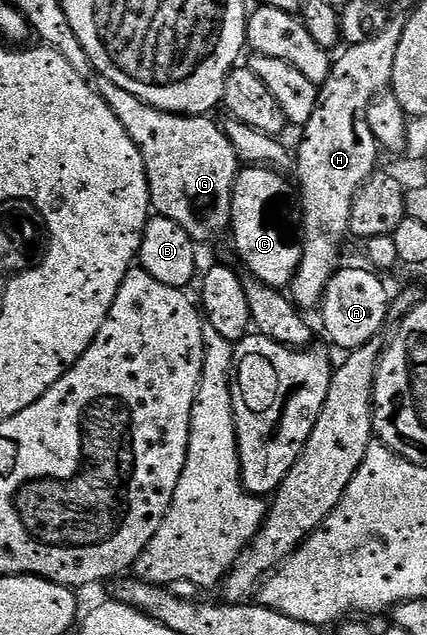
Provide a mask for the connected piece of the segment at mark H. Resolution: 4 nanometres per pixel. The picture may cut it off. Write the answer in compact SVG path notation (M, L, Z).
M392 20L374 40L341 49L330 76L319 87L320 103L314 116L302 128L304 139L296 154L294 172L300 176L300 190L304 193L304 238L302 234L300 267L290 287L290 297L297 307L319 307L336 271L341 269L340 245L348 226L353 225L352 203L378 166L378 143L374 132L370 132L368 107L391 87L394 56L398 56L403 31L404 22Z

